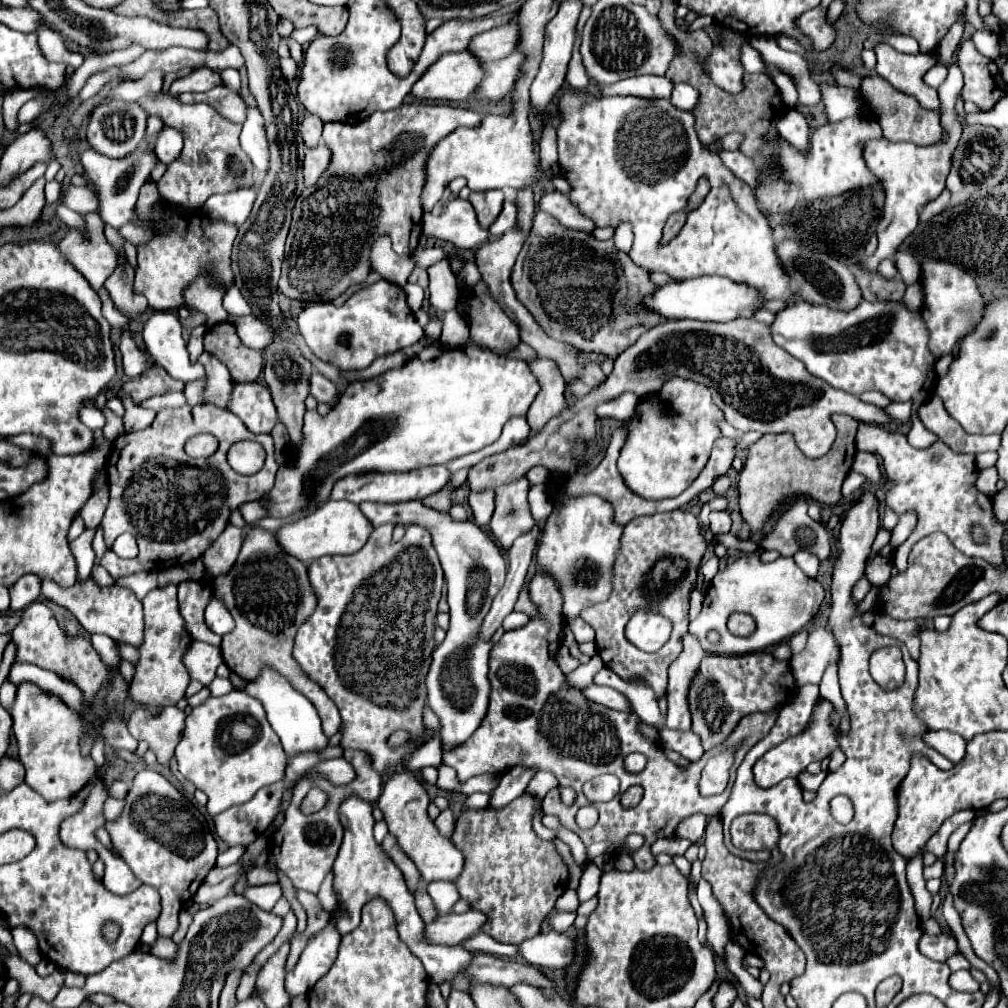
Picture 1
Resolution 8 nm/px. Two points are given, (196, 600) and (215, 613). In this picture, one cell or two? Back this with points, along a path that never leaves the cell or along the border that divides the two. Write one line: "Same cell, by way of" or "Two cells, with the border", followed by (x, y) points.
Two cells, with the border (212, 591), (210, 600), (208, 601), (204, 613), (205, 622), (206, 625), (214, 633), (216, 633), (216, 635), (222, 636)

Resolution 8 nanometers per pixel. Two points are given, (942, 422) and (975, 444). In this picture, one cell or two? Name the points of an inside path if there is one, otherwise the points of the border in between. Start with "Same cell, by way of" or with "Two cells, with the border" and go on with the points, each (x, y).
Same cell, by way of (967, 449)

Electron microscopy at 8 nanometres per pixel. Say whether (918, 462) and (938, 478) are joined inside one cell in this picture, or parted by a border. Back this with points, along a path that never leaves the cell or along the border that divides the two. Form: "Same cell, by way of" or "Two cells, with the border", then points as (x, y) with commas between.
Same cell, by way of (928, 472)

